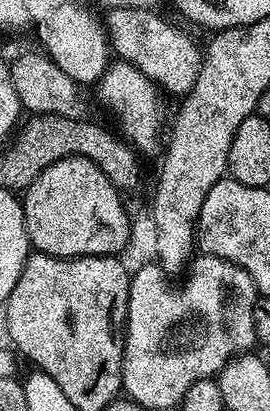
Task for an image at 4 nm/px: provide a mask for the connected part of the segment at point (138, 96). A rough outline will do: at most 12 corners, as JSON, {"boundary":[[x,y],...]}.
{"boundary":[[114,60],[95,88],[142,154],[165,121],[157,85]]}

